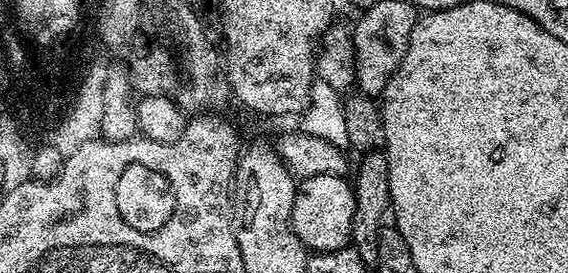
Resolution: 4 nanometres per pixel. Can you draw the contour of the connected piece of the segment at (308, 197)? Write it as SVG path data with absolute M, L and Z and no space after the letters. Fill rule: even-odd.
M323 174L300 179L291 208L291 224L295 236L309 252L326 254L332 250L344 250L351 242L352 216L355 215L355 208L356 200L348 177Z

